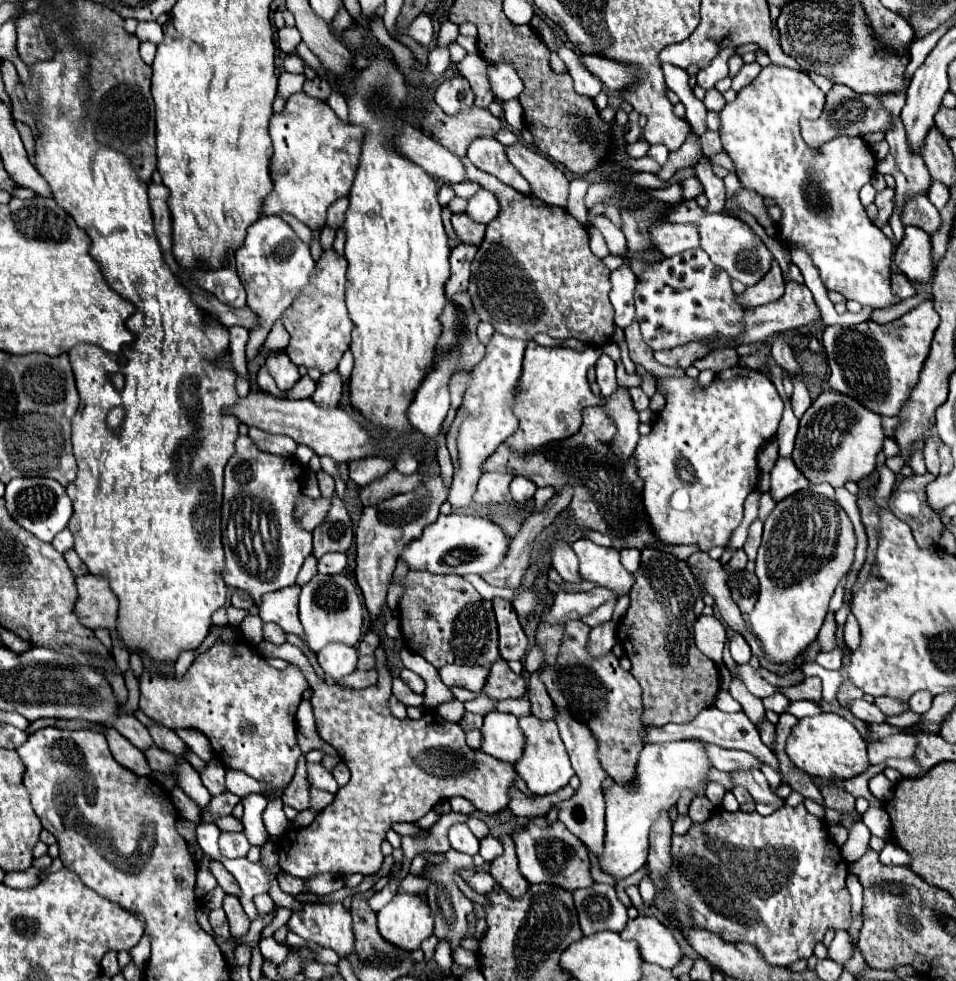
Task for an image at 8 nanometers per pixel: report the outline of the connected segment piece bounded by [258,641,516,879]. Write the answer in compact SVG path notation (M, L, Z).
M268 641L260 643L260 653L264 657L282 657L296 667L302 669L304 677L308 679L312 687L312 707L318 723L318 733L320 737L330 743L342 761L348 765L352 779L338 789L336 799L332 805L324 807L320 815L312 821L308 827L300 829L288 829L280 839L278 839L278 857L280 857L280 869L284 873L290 873L294 877L314 877L320 873L332 873L332 875L352 875L352 873L362 873L362 875L374 875L382 867L382 851L380 845L386 839L386 833L390 831L392 823L402 823L402 821L418 821L424 817L436 803L446 801L454 795L460 795L468 801L472 801L482 813L494 815L500 809L508 807L508 789L514 783L516 771L512 765L504 765L502 761L496 761L494 757L488 757L482 751L474 751L466 745L464 741L464 731L460 729L458 723L450 723L442 719L434 711L426 711L418 721L412 719L400 719L394 717L388 709L388 699L390 699L390 669L386 665L386 655L382 645L376 649L376 671L378 671L378 683L366 689L344 689L340 685L326 685L316 671L312 669L308 657L302 653L300 647L292 643L284 645L272 645Z

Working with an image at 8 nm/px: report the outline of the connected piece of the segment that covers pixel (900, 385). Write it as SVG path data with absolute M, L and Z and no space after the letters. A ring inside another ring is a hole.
M930 301L920 303L900 319L878 325L872 321L852 327L826 327L822 345L828 353L830 387L862 403L878 415L898 415L918 383L918 375L930 353L930 343L938 327L938 313Z

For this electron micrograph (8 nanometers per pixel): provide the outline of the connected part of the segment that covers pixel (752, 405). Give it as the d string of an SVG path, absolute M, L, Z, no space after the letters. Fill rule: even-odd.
M740 367L722 371L716 381L704 389L688 377L662 379L662 387L666 391L666 407L656 415L652 431L640 437L634 451L636 473L640 473L644 481L642 505L650 529L662 543L696 545L700 551L710 551L716 545L726 547L732 531L742 521L744 499L756 489L760 479L756 453L762 443L776 435L784 403L764 373Z

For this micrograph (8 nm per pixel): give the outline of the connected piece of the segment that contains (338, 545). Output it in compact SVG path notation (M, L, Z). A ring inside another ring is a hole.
M334 493L332 497L332 507L326 515L326 521L320 523L314 531L314 557L320 559L324 553L330 551L348 551L352 545L352 521L350 515L342 503L342 499Z

